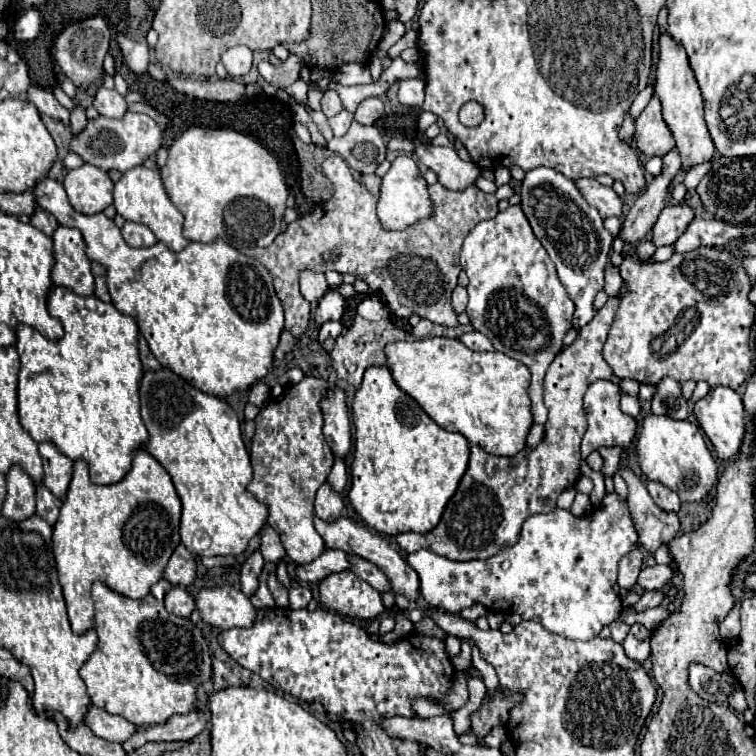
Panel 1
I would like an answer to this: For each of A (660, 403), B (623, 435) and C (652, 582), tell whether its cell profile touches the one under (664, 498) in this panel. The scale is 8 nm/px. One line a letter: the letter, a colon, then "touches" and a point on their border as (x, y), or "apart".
A: apart
B: apart
C: apart

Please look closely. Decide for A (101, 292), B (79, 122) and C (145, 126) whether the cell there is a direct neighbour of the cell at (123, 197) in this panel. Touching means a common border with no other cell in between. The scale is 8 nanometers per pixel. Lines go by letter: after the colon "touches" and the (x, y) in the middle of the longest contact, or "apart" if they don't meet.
A: apart
B: apart
C: touches (132, 168)

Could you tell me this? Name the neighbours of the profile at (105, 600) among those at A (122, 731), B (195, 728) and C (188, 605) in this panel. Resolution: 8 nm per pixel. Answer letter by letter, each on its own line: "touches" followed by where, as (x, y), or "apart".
A: touches (115, 714)
B: touches (167, 720)
C: touches (175, 614)

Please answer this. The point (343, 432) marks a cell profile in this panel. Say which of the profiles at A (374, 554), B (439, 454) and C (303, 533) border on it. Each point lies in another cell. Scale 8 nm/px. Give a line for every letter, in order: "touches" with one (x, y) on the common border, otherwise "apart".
A: apart
B: touches (351, 424)
C: touches (323, 423)

